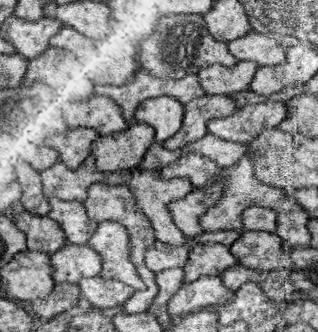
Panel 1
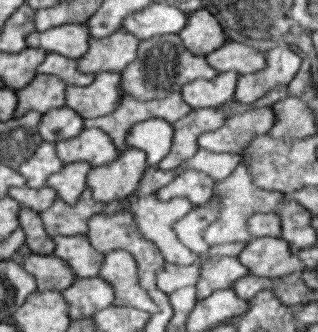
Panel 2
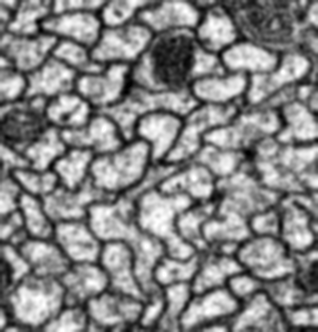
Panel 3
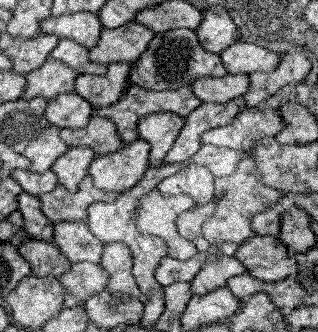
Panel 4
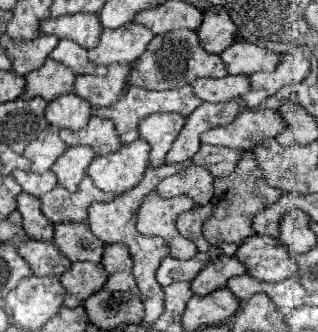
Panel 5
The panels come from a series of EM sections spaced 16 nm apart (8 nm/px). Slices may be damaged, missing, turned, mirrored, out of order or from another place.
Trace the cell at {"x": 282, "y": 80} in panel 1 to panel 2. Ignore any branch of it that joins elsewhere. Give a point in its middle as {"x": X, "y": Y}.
{"x": 283, "y": 65}

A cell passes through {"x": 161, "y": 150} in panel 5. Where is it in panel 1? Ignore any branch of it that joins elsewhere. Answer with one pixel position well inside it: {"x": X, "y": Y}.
{"x": 165, "y": 114}

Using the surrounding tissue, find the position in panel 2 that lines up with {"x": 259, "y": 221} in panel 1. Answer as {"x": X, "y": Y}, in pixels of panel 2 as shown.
{"x": 264, "y": 228}

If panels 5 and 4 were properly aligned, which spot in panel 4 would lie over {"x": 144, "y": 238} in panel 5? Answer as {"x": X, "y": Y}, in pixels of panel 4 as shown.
{"x": 144, "y": 238}

